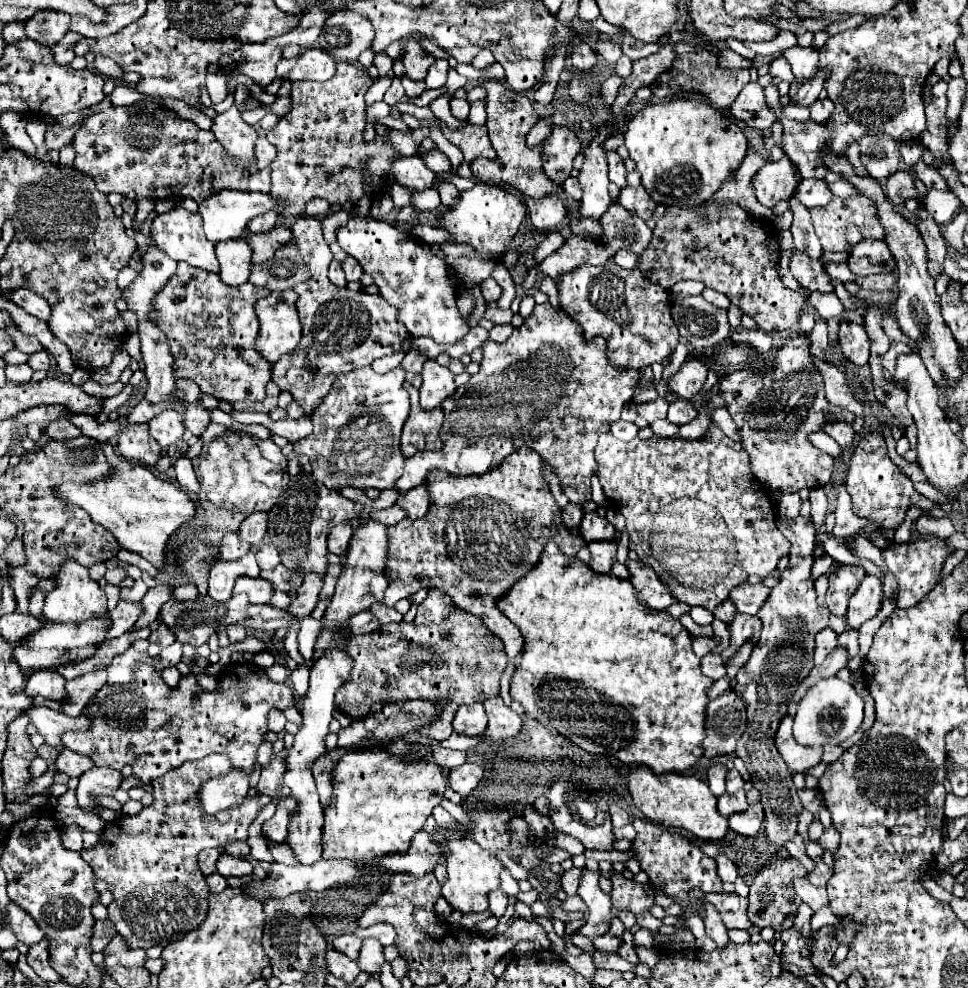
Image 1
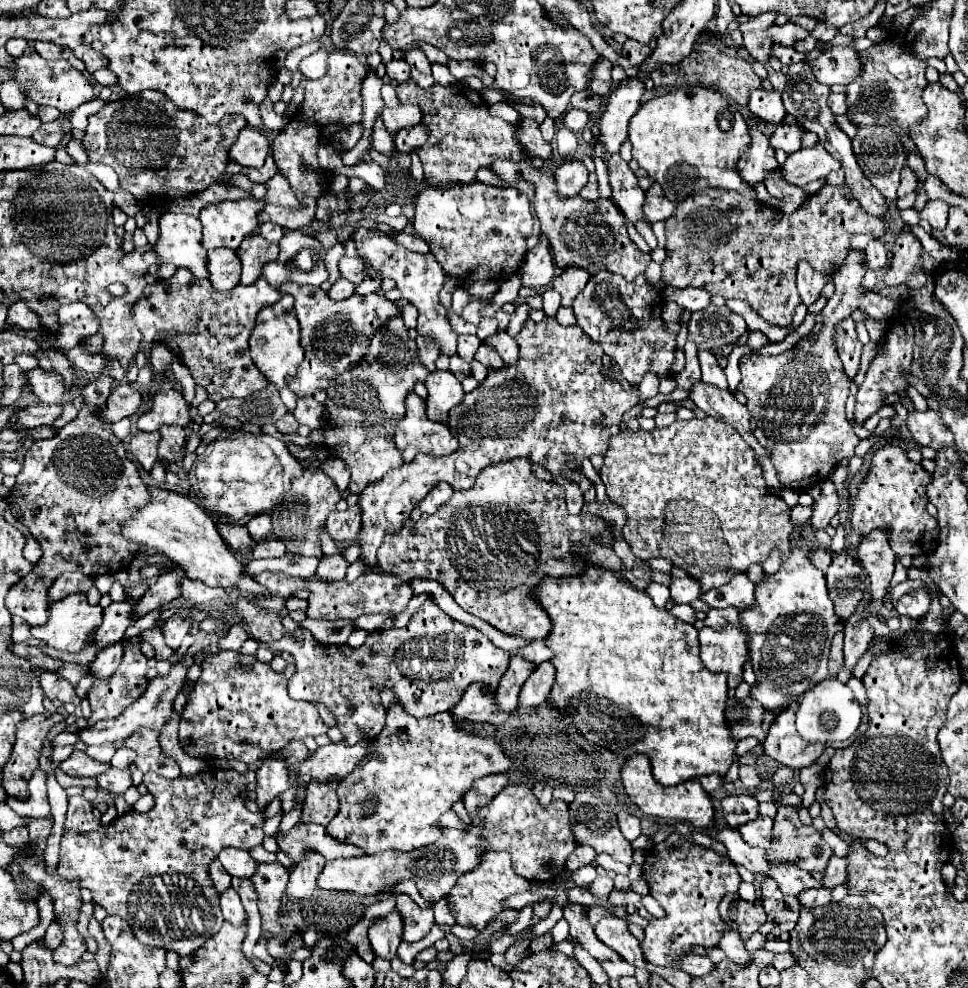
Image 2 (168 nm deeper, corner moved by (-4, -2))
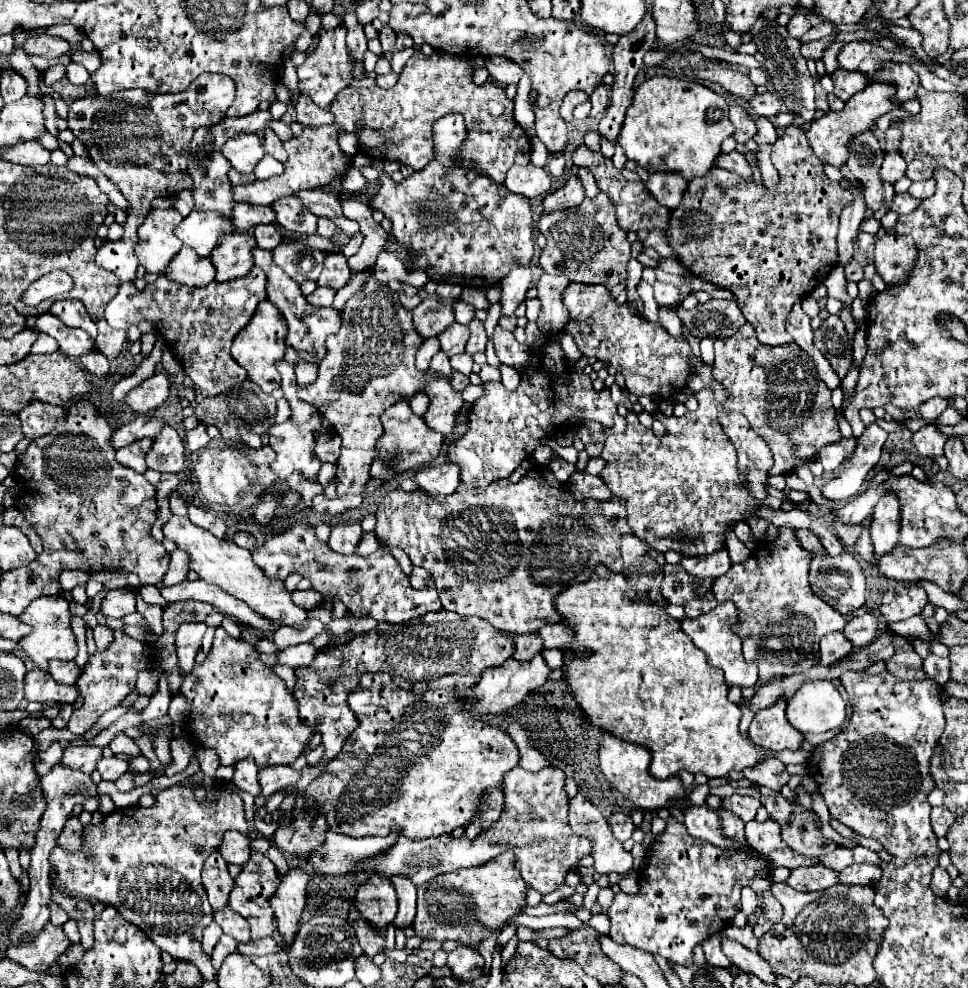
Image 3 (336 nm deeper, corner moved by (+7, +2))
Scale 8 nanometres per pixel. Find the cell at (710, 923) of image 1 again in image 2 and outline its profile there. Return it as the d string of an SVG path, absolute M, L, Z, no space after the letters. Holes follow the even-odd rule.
M730 930L730 934L726 932L726 934L722 936L722 940L720 940L718 946L726 952L726 956L728 956L732 962L736 962L736 964L746 964L746 962L750 962L750 954L748 954L748 950L746 950L746 946L744 946L744 942L740 940L740 934L738 934L736 930Z

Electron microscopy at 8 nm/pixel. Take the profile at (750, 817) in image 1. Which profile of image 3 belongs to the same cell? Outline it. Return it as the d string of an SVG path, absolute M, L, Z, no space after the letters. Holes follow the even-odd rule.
M771 820L747 822L745 824L745 840L751 848L765 854L775 866L785 866L785 868L793 870L799 866L811 866L811 864L819 862L819 860L807 860L801 854L797 856L791 848L787 848L787 844L781 840L779 824L771 822Z

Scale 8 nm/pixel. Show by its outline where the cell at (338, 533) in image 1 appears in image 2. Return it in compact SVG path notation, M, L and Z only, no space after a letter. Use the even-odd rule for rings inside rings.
M352 506L344 512L330 512L328 520L326 520L326 530L328 534L336 540L336 542L354 542L358 536L358 526L362 526L362 510L360 506Z

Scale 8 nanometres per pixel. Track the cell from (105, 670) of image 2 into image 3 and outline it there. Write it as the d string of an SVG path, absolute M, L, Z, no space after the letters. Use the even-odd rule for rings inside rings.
M97 624L95 630L93 630L93 636L95 636L97 652L105 652L113 642L113 630L109 626L105 626L105 624Z

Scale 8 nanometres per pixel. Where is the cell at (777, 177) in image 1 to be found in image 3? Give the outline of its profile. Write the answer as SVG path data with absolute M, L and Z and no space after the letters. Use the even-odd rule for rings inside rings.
M873 82L867 88L863 88L859 94L855 94L855 98L845 102L845 108L841 112L829 112L819 120L811 122L811 128L807 130L807 140L809 140L809 148L815 152L815 156L823 162L823 164L833 164L833 166L841 166L847 160L847 140L853 138L859 132L867 132L873 128L873 122L899 108L899 102L893 102L891 96L895 94L895 86L883 86L883 82Z

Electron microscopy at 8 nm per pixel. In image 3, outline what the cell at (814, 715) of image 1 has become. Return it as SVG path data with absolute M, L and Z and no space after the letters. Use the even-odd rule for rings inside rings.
M831 680L803 684L787 702L787 720L803 734L821 734L845 722L845 700Z

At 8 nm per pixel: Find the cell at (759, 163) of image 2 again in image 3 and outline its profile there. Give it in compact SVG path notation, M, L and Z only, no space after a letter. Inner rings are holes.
M733 106L729 114L731 114L731 116L729 116L731 122L735 124L735 134L733 134L733 138L735 138L739 144L745 144L747 140L751 140L751 138L753 138L753 122L751 122L749 116L743 112L743 108Z

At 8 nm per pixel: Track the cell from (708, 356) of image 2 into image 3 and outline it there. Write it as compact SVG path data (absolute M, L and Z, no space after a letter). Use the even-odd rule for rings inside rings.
M659 308L659 320L661 320L663 328L667 330L667 334L671 338L679 340L683 336L683 332L681 332L681 320L675 314L675 310L671 310L671 308Z

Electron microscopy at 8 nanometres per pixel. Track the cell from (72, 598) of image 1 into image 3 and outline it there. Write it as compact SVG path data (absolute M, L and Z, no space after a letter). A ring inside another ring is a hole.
M43 596L31 602L31 606L21 614L21 620L29 624L33 630L25 638L19 640L19 648L43 670L47 670L47 660L73 660L77 656L77 640L71 628L71 612L69 602L63 596Z

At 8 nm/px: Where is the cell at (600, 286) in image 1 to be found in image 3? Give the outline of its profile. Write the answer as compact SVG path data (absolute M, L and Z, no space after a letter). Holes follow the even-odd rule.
M571 282L563 294L563 304L569 310L569 322L567 322L567 330L573 334L579 350L583 356L591 358L599 358L603 362L609 362L617 372L621 372L625 376L625 384L627 390L635 396L675 396L679 392L683 392L687 388L687 378L689 378L689 366L687 366L687 356L691 354L691 348L685 340L673 340L665 330L653 328L649 326L649 322L637 314L629 312L627 304L619 304L607 286L603 284L579 284L579 282Z

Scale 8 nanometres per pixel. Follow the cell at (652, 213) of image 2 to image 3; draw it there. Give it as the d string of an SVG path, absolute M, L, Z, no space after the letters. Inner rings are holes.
M651 174L645 186L657 202L663 202L663 206L675 210L675 206L679 206L683 198L683 190L687 182L679 178L679 174Z

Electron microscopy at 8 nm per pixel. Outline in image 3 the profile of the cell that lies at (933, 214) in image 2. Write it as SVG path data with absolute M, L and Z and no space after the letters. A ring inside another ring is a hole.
M905 192L905 194L895 194L895 200L893 200L891 210L903 216L903 214L909 214L911 210L919 208L919 204L921 204L921 200L919 200L919 198L913 198L909 192Z

